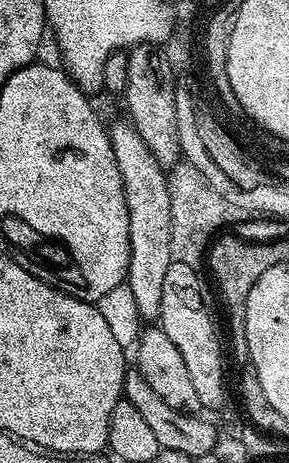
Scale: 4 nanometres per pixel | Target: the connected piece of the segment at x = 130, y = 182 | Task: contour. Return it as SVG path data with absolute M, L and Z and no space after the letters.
M129 121L108 128L111 149L119 165L123 193L129 218L129 273L127 282L135 297L135 306L142 320L153 321L160 316L163 305L163 280L174 262L171 255L171 205L168 197L169 180L162 165L157 163L151 149Z

